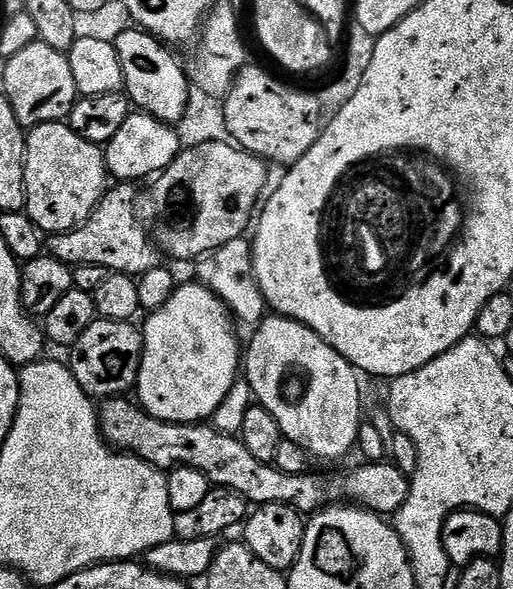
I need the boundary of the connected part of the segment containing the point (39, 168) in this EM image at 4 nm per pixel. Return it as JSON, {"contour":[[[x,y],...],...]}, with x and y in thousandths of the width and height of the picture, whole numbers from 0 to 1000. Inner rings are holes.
{"contour":[[[131,205],[74,211],[53,222],[47,236],[47,346],[66,382],[88,399],[140,390],[187,358],[187,350],[214,316],[211,280],[193,246],[144,224]]]}

